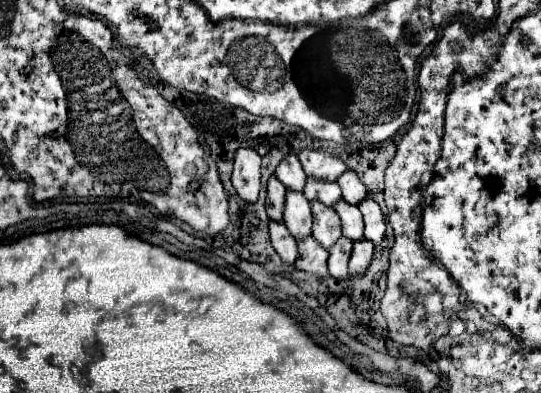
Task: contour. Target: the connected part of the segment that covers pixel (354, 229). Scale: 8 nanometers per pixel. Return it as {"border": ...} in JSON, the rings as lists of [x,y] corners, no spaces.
{"border":[[[340,198],[334,204],[334,210],[340,214],[342,234],[352,240],[360,240],[364,234],[362,234],[362,214],[360,214],[358,206],[350,206],[344,198]]]}

